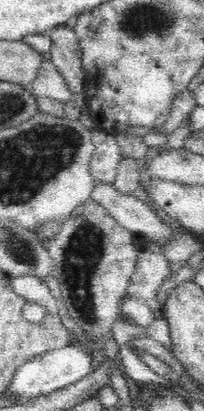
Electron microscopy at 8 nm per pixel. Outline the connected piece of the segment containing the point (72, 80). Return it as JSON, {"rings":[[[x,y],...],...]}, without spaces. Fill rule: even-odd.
{"rings":[[[58,26],[48,34],[52,38],[50,47],[51,62],[66,80],[74,95],[83,93],[84,68],[82,68],[82,50],[76,37],[74,26]]]}

